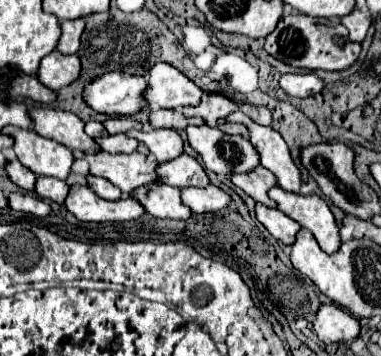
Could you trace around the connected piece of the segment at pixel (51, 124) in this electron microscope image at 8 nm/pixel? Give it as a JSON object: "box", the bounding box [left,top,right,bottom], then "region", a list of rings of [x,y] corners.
{"box":[30,107,100,153],"region":[[[38,107],[30,111],[34,121],[34,131],[42,137],[58,141],[68,149],[78,149],[82,153],[100,153],[98,143],[84,133],[84,121],[74,113],[56,111],[50,107]]]}

